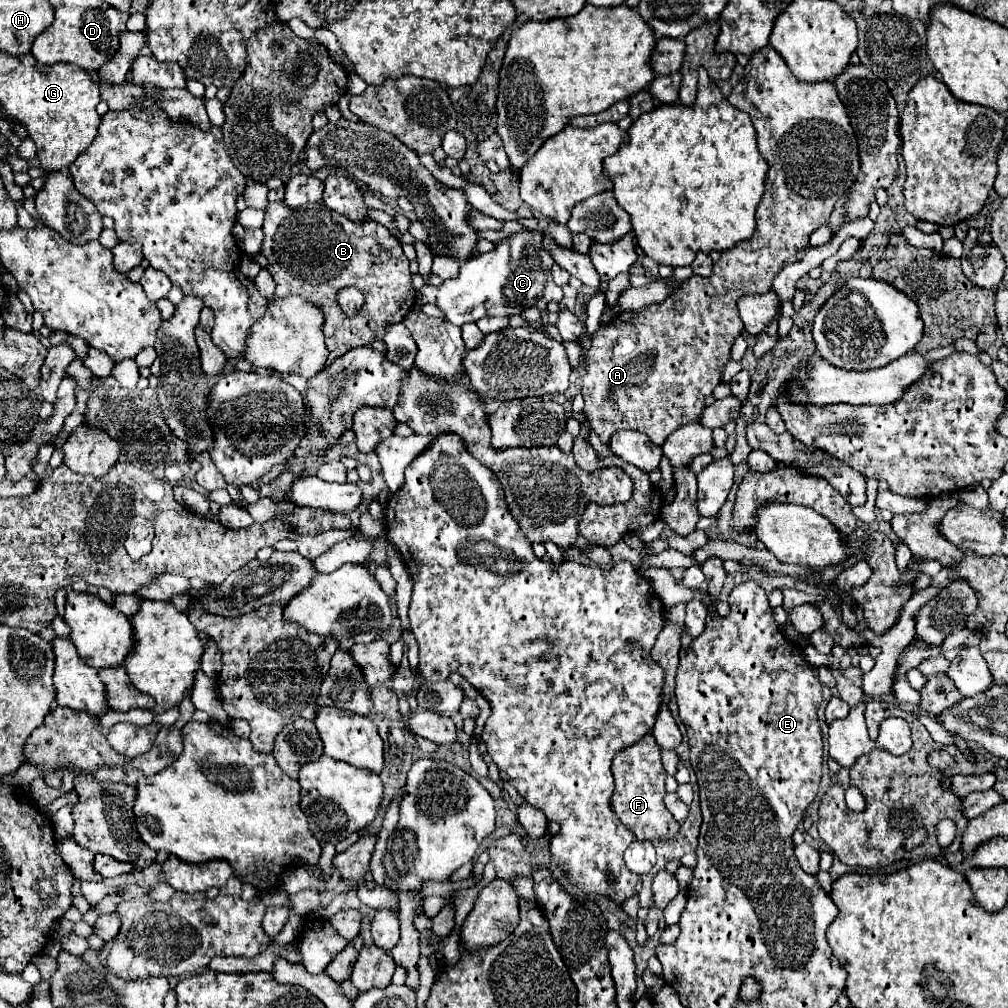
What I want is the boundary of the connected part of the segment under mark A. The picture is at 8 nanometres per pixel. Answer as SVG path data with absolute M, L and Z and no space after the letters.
M770 45L750 55L748 65L744 67L744 87L734 87L728 101L732 107L750 115L756 129L758 151L768 163L764 181L766 191L756 209L756 231L748 241L722 251L722 257L714 263L710 277L694 279L692 275L688 283L684 281L682 287L674 289L664 301L640 311L618 315L616 319L600 325L590 337L592 345L586 355L590 365L582 377L582 397L586 401L584 415L588 415L592 431L596 431L604 443L608 443L608 437L618 429L634 429L646 433L652 443L662 445L676 427L700 419L704 399L722 381L732 343L744 331L736 301L742 295L772 291L772 279L776 273L784 267L784 263L808 247L812 231L828 223L834 203L840 195L844 195L860 171L856 137L834 85L830 81L798 81Z

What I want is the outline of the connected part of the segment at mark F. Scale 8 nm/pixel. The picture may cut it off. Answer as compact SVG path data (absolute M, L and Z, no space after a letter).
M652 733L644 735L634 745L624 747L614 757L612 773L614 773L614 783L616 783L616 789L612 795L612 811L626 825L626 829L632 831L638 841L650 841L650 843L672 841L678 835L680 825L664 807L666 771L660 759L660 747L656 747Z

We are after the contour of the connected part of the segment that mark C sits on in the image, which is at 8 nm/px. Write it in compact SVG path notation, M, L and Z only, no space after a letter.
M528 229L502 239L494 251L464 261L456 279L444 281L440 287L424 285L418 291L418 301L436 305L446 321L458 327L488 315L514 315L530 307L546 309L548 301L562 301L562 289L550 275L552 263L554 259L542 247L542 233Z

